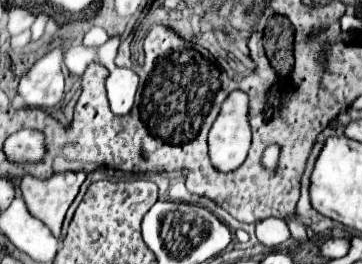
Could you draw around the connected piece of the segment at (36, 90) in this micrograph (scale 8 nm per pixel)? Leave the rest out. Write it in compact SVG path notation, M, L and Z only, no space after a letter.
M54 49L36 61L34 67L20 79L18 91L28 105L56 105L64 95L62 51Z

